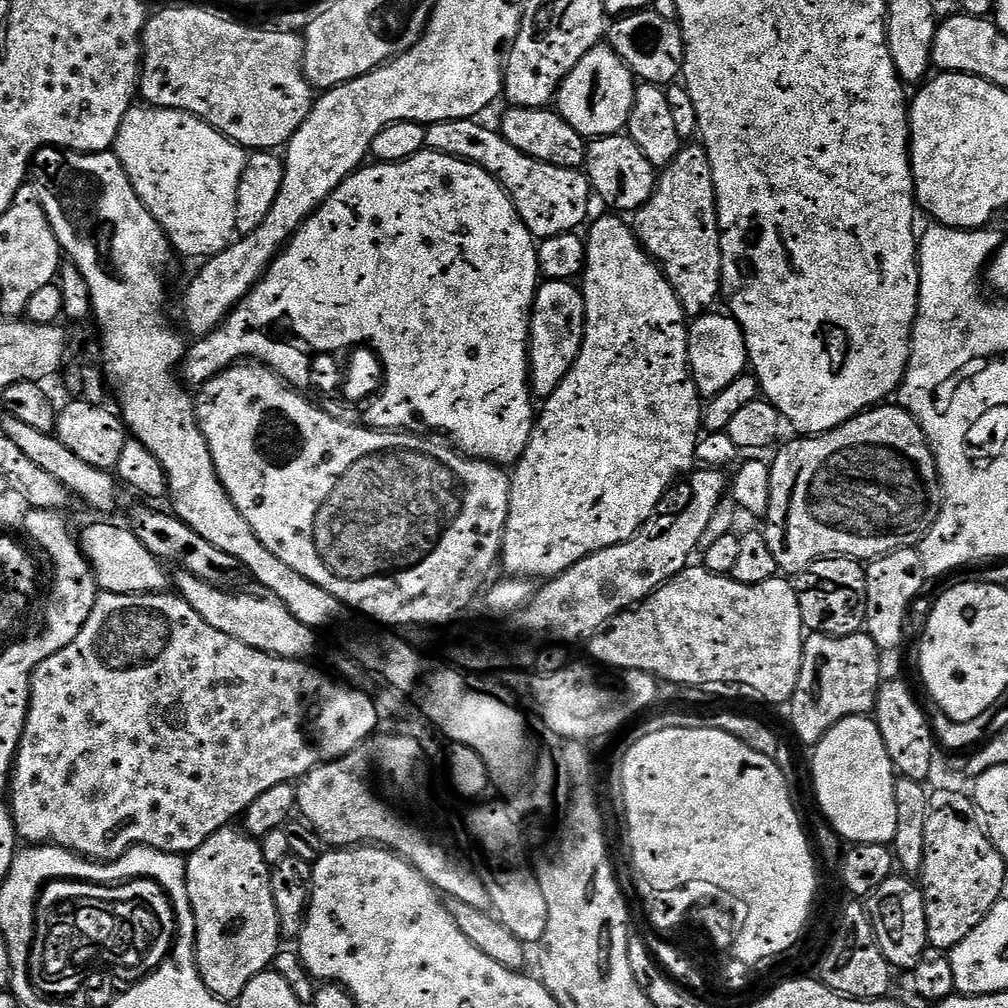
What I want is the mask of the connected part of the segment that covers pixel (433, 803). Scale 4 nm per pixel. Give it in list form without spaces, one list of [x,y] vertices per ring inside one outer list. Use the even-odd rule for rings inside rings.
[[[373,735],[365,744],[359,744],[350,754],[346,754],[340,760],[331,760],[329,764],[320,764],[314,770],[310,770],[301,776],[296,789],[296,808],[301,812],[303,819],[308,827],[313,828],[324,841],[325,845],[331,846],[333,849],[351,848],[353,846],[379,846],[386,848],[390,852],[395,852],[406,862],[410,862],[414,866],[414,870],[418,870],[418,874],[422,874],[422,878],[426,878],[426,882],[430,882],[436,891],[445,897],[453,900],[461,900],[467,902],[469,906],[478,906],[478,910],[483,912],[492,908],[492,899],[484,885],[483,875],[475,867],[472,868],[468,864],[463,864],[456,855],[460,852],[460,836],[456,833],[456,828],[452,825],[452,808],[448,805],[448,800],[444,797],[444,788],[436,781],[436,776],[432,773],[432,764],[428,761],[428,756],[424,753],[424,748],[412,736],[380,736]]]

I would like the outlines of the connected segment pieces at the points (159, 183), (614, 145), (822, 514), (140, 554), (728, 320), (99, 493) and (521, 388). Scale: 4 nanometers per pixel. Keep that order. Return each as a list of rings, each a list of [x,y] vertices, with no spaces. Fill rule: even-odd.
[[[133,106],[128,109],[126,118],[122,118],[122,126],[118,126],[114,151],[138,198],[164,228],[164,233],[179,255],[181,252],[184,256],[211,258],[233,243],[237,235],[238,178],[242,178],[246,159],[245,149],[240,145],[190,112],[179,112],[173,108]]]
[[[626,134],[595,137],[588,144],[584,168],[593,193],[597,197],[601,196],[612,207],[609,209],[620,214],[635,213],[636,209],[643,206],[652,197],[658,179],[657,169],[653,168],[646,154],[642,154],[642,150],[638,150],[638,146]]]
[[[877,406],[869,408],[868,411],[848,420],[842,426],[838,426],[829,432],[823,432],[820,436],[804,436],[792,440],[776,456],[776,461],[771,461],[770,467],[770,506],[766,523],[768,528],[763,529],[766,542],[770,550],[774,550],[774,558],[778,562],[780,572],[784,574],[795,574],[805,572],[815,560],[825,560],[828,556],[850,556],[861,562],[877,560],[879,556],[885,556],[895,548],[919,545],[920,541],[928,535],[932,523],[938,518],[941,506],[944,505],[944,488],[940,484],[940,471],[936,465],[936,456],[932,452],[932,446],[928,443],[922,426],[913,418],[911,412],[906,408],[893,406]]]
[[[92,524],[84,533],[79,533],[80,547],[84,549],[84,557],[91,562],[96,571],[96,582],[105,592],[116,594],[128,594],[130,592],[163,592],[169,587],[170,576],[164,573],[165,565],[157,556],[150,554],[142,542],[132,532],[131,528],[116,524]]]
[[[709,310],[703,316],[695,317],[688,329],[688,368],[692,371],[692,381],[696,384],[697,392],[704,398],[717,396],[722,390],[726,390],[726,386],[730,386],[730,382],[734,382],[734,378],[745,375],[746,369],[749,367],[746,342],[738,322],[731,314],[716,311]]]
[[[5,415],[3,419],[2,435],[10,438],[10,442],[14,442],[14,446],[19,446],[22,454],[26,454],[26,458],[30,458],[30,462],[42,466],[42,470],[46,470],[48,474],[54,474],[54,478],[58,478],[60,484],[68,488],[69,493],[75,497],[76,495],[81,496],[82,499],[92,503],[100,512],[108,512],[115,506],[118,480],[111,471],[95,468],[82,462],[82,458],[78,458],[78,454],[66,450],[60,437],[51,432],[34,430],[34,426],[26,426],[26,422],[20,422],[14,416]]]
[[[422,151],[418,154],[414,154],[409,160],[399,160],[393,164],[386,164],[383,162],[372,162],[367,166],[361,167],[359,170],[352,173],[345,180],[343,180],[338,187],[330,194],[330,198],[326,198],[326,202],[322,202],[322,206],[316,209],[312,215],[307,216],[303,222],[300,223],[300,228],[294,233],[291,238],[288,239],[287,244],[280,249],[280,253],[272,259],[272,264],[264,272],[264,277],[251,288],[243,298],[237,302],[232,313],[229,314],[224,322],[216,327],[212,333],[208,336],[199,337],[195,341],[196,345],[187,349],[184,357],[184,363],[182,365],[182,376],[189,385],[196,384],[195,386],[202,386],[208,380],[213,380],[220,372],[225,372],[228,368],[231,368],[234,364],[241,362],[259,362],[267,364],[273,372],[277,372],[279,376],[287,380],[293,388],[297,390],[303,390],[306,386],[306,373],[307,373],[307,355],[309,350],[313,349],[328,349],[329,346],[339,346],[343,344],[350,344],[353,341],[367,341],[375,345],[379,349],[379,353],[382,354],[383,360],[387,361],[388,367],[388,395],[384,402],[383,407],[377,409],[377,411],[370,418],[370,422],[367,427],[378,428],[381,430],[400,430],[405,427],[404,424],[409,420],[410,423],[416,424],[421,420],[428,429],[433,433],[439,434],[441,437],[447,438],[459,451],[463,452],[465,456],[473,457],[477,460],[491,460],[501,466],[515,465],[516,461],[520,459],[520,456],[526,450],[526,446],[530,442],[532,437],[532,425],[534,423],[534,408],[532,412],[532,400],[534,401],[534,393],[530,387],[530,365],[528,363],[528,349],[530,347],[530,329],[532,326],[532,303],[536,301],[536,289],[538,287],[538,269],[536,266],[536,244],[534,243],[534,237],[530,229],[524,225],[522,218],[516,213],[516,208],[512,204],[512,199],[508,197],[508,192],[504,189],[499,182],[485,168],[478,167],[477,164],[471,163],[467,160],[459,160],[456,156],[447,156],[446,154],[438,154],[437,152]]]

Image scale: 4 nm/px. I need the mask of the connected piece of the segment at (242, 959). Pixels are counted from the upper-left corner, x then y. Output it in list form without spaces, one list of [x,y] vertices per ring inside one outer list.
[[[236,826],[210,834],[198,850],[187,853],[184,881],[188,891],[190,920],[192,924],[196,923],[196,965],[202,982],[206,990],[214,993],[219,1000],[239,1001],[250,978],[269,971],[275,965],[277,954],[282,951],[278,906],[274,906],[272,893],[272,874],[260,849],[260,840]]]

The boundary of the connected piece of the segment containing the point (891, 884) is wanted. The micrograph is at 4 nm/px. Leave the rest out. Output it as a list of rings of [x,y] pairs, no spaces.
[[[893,874],[878,890],[874,890],[866,904],[872,915],[872,925],[882,954],[896,970],[907,970],[925,959],[924,948],[929,947],[926,934],[926,906],[923,891],[915,879],[904,874]]]

